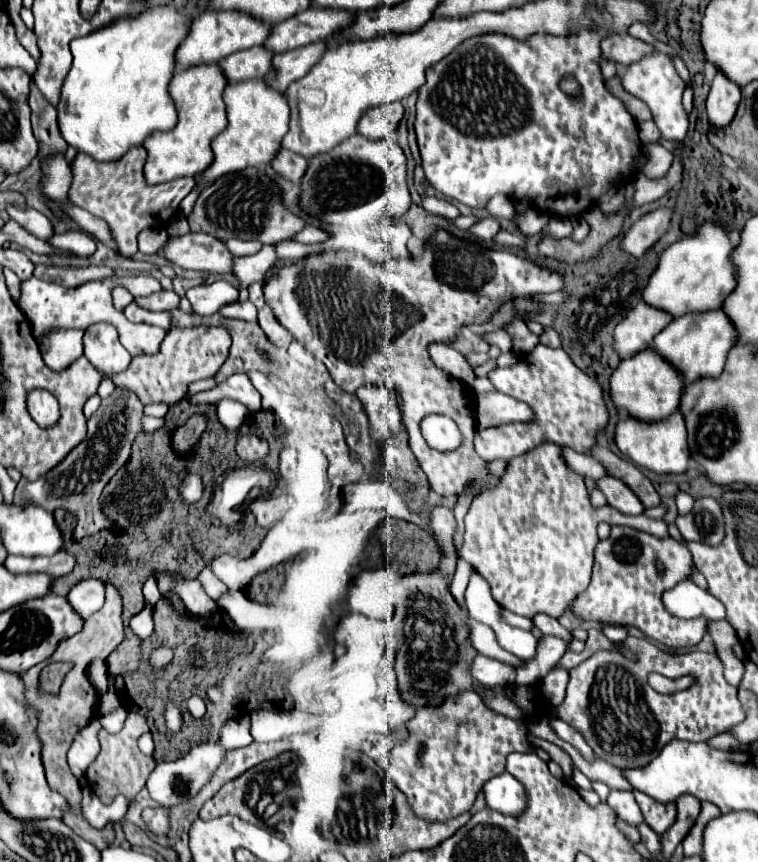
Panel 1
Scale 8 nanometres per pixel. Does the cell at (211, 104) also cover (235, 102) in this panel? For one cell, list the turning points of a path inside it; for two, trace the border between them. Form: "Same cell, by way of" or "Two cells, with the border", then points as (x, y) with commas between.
Two cells, with the border (202, 173), (214, 161), (213, 139), (220, 132), (223, 132), (228, 125), (226, 103), (224, 102), (223, 95), (229, 83)

